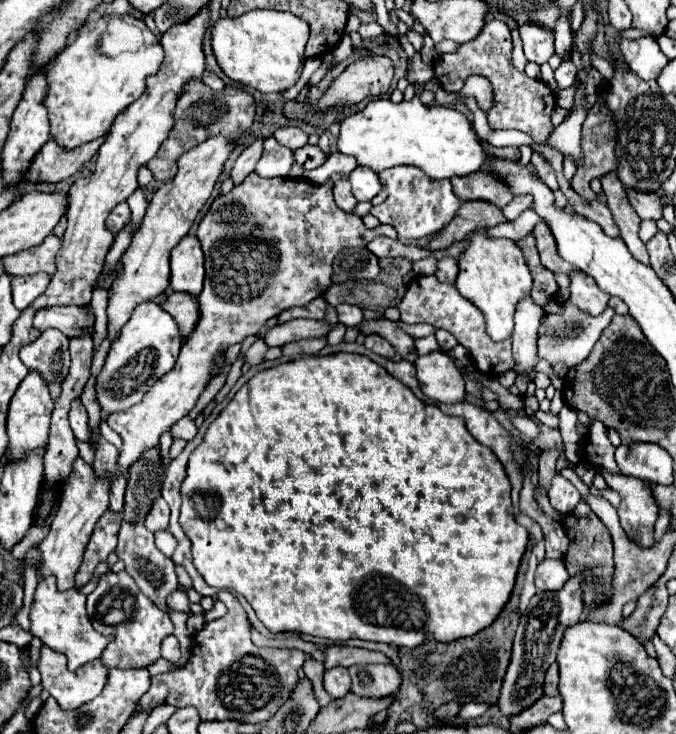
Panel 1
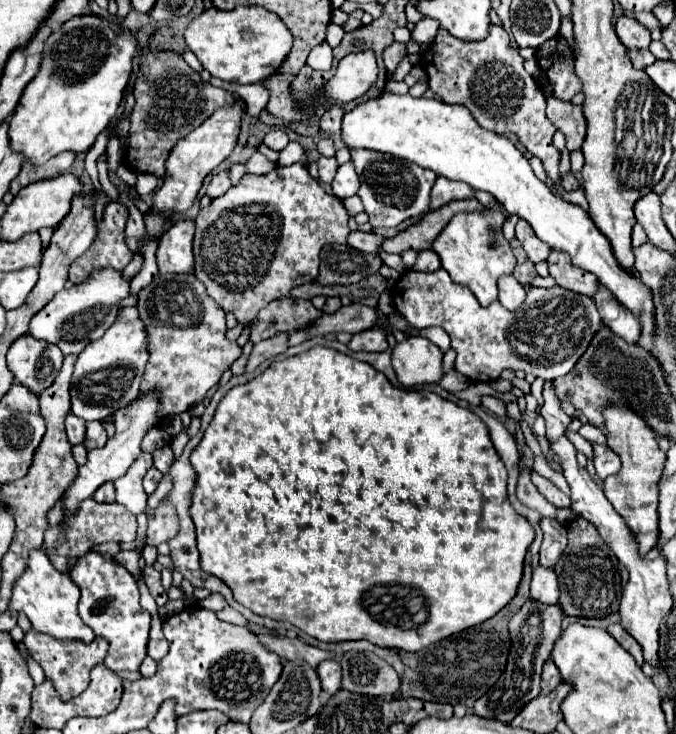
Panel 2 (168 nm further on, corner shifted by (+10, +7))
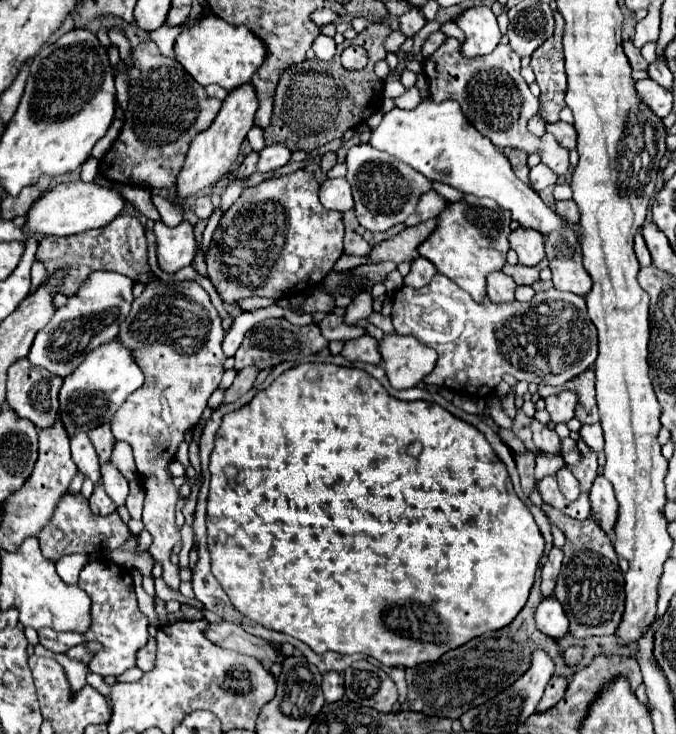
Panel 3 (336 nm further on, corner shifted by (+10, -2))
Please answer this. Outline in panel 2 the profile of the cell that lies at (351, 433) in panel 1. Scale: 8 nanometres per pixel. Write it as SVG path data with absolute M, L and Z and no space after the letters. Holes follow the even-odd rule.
M315 346L303 354L273 362L257 378L231 388L219 402L189 462L197 470L189 514L197 532L201 570L223 580L235 600L257 616L289 622L321 642L369 640L383 648L417 652L441 638L481 624L515 596L525 552L535 538L529 522L507 500L507 470L489 440L487 426L473 412L429 390L395 388L371 364L325 346Z

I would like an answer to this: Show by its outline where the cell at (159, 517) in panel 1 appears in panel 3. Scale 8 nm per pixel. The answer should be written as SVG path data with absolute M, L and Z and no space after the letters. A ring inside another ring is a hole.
M111 461L101 467L101 475L103 475L101 481L107 495L115 501L115 505L125 505L125 497L129 495L127 479L117 471L117 467L113 467Z

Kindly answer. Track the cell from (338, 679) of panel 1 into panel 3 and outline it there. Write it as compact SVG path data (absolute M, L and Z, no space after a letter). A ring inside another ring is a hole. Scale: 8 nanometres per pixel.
M329 671L323 675L323 693L325 693L325 701L327 703L333 703L333 701L339 701L345 693L345 687L343 687L343 675L341 673L335 673L335 671Z

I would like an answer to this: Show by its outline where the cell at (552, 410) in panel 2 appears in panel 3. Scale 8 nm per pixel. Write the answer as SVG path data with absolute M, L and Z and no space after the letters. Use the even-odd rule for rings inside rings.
M561 391L557 395L551 395L545 399L547 411L551 415L553 423L569 421L575 415L575 405L577 405L577 393L575 391Z

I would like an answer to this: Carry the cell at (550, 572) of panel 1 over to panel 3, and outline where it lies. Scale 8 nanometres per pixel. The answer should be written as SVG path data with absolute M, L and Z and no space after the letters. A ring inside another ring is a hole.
M555 597L541 599L535 619L537 619L537 629L555 641L569 635L569 621L563 613L561 603L557 603Z

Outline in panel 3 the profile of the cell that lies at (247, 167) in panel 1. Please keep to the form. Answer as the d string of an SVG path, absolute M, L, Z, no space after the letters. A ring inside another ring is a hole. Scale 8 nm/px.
M199 197L195 201L195 213L199 219L207 219L213 213L213 205L211 205L211 197Z

